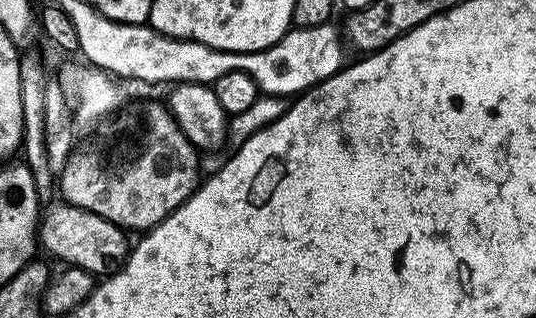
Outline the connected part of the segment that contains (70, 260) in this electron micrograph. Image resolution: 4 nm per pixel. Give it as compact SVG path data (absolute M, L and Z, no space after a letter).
M62 201L46 204L37 232L38 246L42 250L44 247L53 258L60 259L60 264L80 267L96 277L106 277L122 267L129 254L127 238L128 232L113 221L105 221L105 217L89 209L81 209Z

